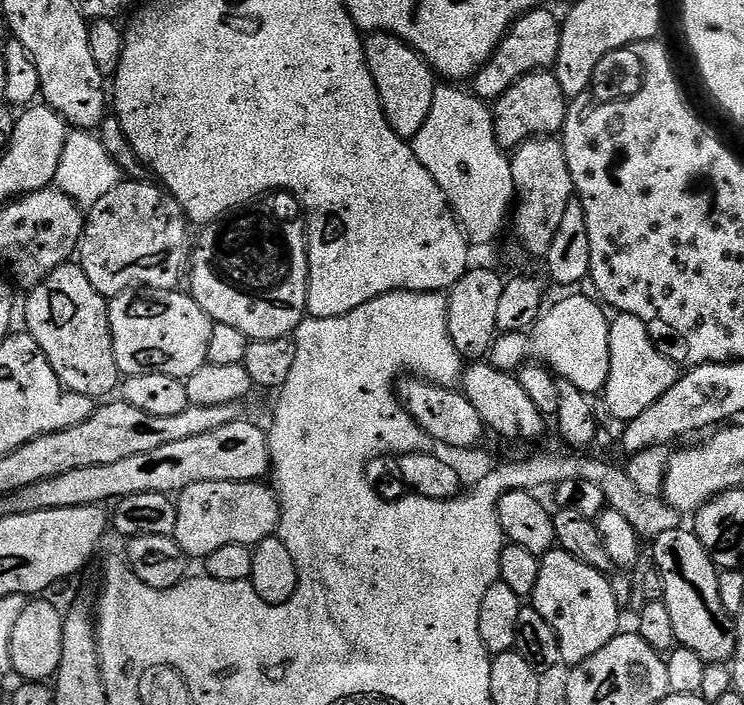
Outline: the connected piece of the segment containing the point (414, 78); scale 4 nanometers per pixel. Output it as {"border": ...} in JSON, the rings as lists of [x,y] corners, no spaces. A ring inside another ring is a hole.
{"border":[[[373,32],[365,35],[363,42],[364,57],[380,95],[386,122],[390,122],[394,134],[411,142],[426,123],[430,106],[434,106],[434,94],[438,87],[437,73],[433,72],[419,52],[414,51],[407,42],[399,40],[391,32]]]}

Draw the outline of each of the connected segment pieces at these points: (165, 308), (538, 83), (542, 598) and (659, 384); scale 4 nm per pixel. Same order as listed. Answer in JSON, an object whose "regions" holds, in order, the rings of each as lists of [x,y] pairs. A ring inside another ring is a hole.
{"regions":[[[[129,290],[111,297],[108,321],[112,331],[112,349],[124,376],[170,374],[184,380],[208,363],[214,322],[187,291],[180,291],[137,294]]],[[[545,70],[531,72],[518,81],[506,94],[495,101],[492,121],[496,140],[504,150],[515,150],[527,140],[547,137],[549,134],[560,134],[564,131],[569,97],[564,95],[562,86],[558,86],[555,71]]],[[[559,546],[540,557],[538,586],[532,591],[530,604],[550,622],[565,665],[586,662],[586,658],[598,654],[598,650],[618,635],[621,631],[619,602],[617,589],[605,573],[594,570],[594,566],[586,566],[586,562],[563,552]]],[[[617,315],[609,323],[610,330],[610,374],[602,393],[608,412],[616,420],[627,422],[638,418],[642,410],[654,406],[678,378],[678,366],[669,356],[656,349],[653,333],[644,323],[633,316]]]]}

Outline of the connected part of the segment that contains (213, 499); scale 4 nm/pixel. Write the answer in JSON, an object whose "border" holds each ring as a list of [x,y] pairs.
{"border":[[[198,482],[179,493],[174,539],[190,558],[214,554],[221,546],[261,544],[280,526],[280,502],[267,483]]]}

